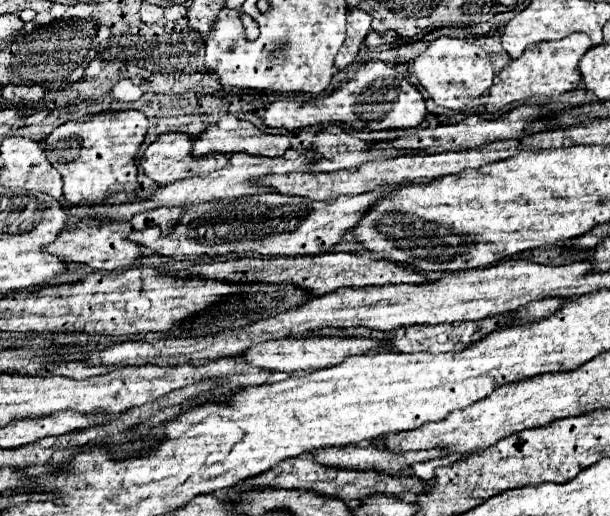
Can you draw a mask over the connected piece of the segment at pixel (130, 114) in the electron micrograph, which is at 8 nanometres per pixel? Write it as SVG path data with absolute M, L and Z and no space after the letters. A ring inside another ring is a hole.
M139 110L103 112L65 122L45 140L45 156L63 176L63 196L71 206L103 204L115 192L135 196L137 166L135 158L147 134L147 116Z

